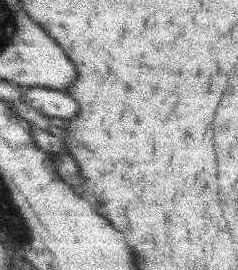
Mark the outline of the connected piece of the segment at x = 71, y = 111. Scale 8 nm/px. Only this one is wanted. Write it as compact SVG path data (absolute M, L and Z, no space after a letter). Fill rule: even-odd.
M40 87L22 89L20 98L23 102L44 113L46 117L71 120L80 112L80 106L76 100L65 91Z

